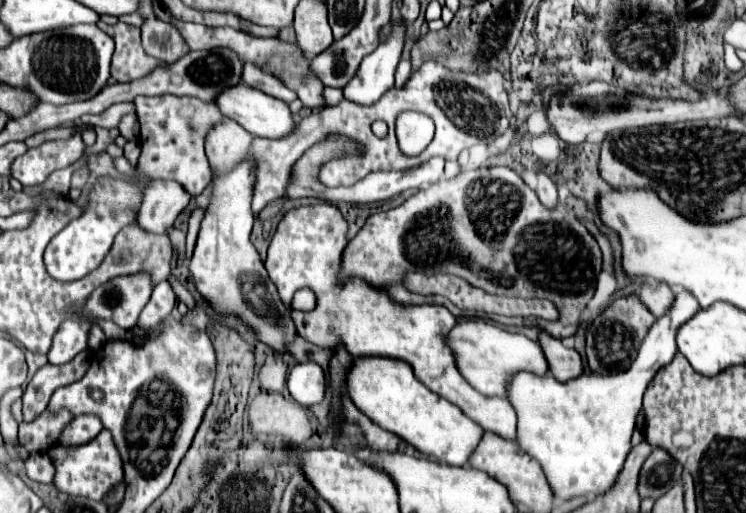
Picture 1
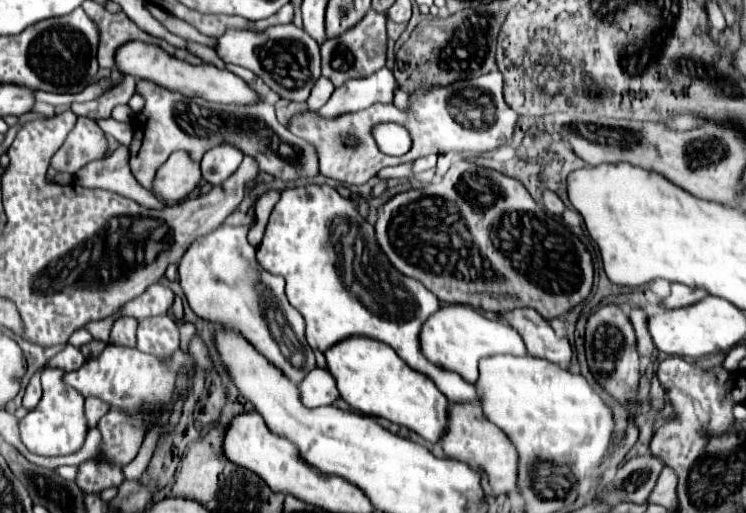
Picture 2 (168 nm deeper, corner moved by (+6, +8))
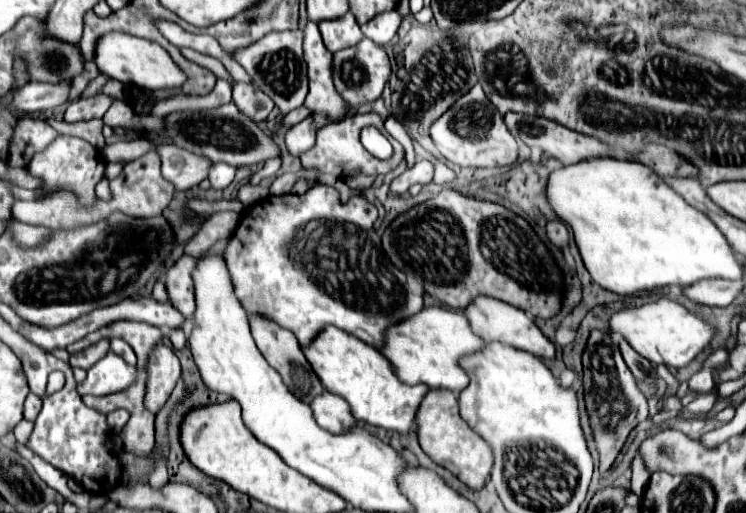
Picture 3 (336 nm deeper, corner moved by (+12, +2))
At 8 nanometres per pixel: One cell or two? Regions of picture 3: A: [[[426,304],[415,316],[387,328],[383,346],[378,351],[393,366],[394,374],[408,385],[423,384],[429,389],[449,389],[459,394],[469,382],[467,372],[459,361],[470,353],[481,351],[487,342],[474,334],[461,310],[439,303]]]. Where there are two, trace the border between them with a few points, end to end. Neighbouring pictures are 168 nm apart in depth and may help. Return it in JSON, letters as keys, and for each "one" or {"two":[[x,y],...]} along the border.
{"A":"one"}

